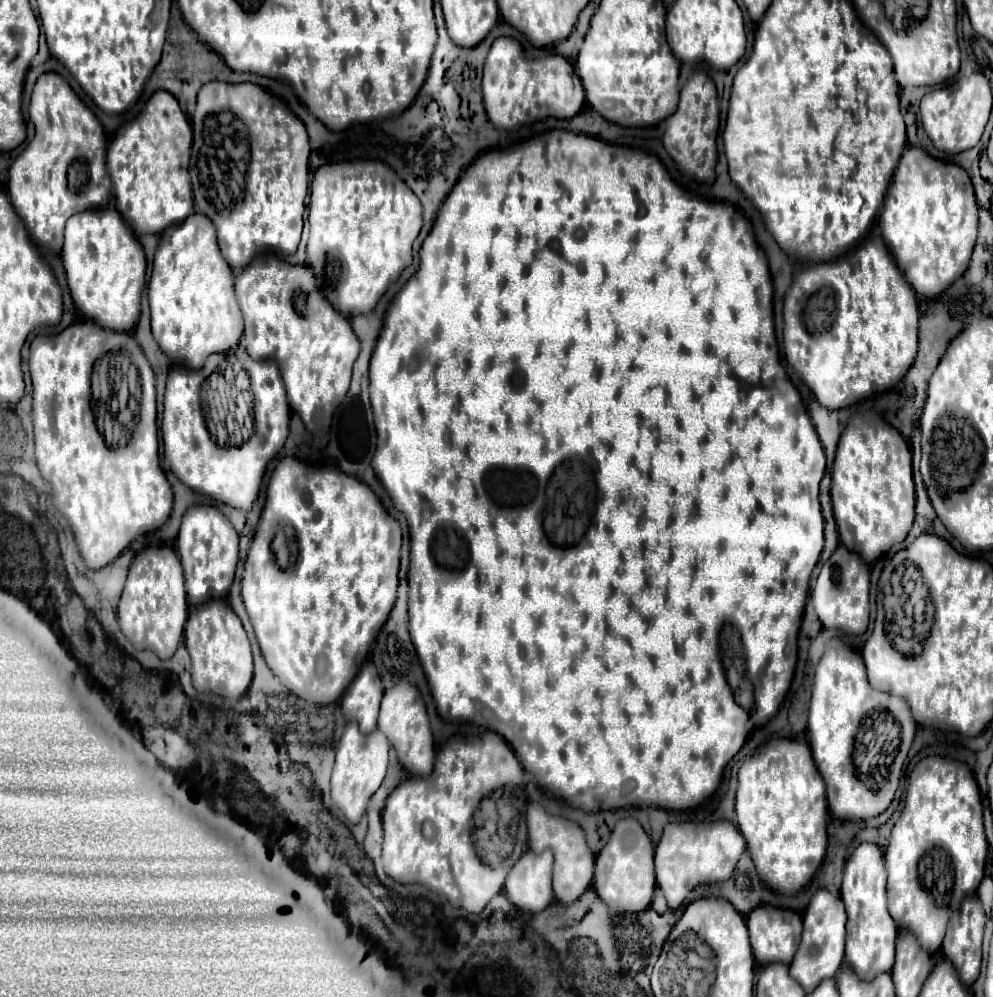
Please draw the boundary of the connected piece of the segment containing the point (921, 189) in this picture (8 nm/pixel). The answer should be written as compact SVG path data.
M905 147L879 227L897 267L917 295L935 299L967 271L977 239L977 211L973 185L963 167L941 163L919 147Z

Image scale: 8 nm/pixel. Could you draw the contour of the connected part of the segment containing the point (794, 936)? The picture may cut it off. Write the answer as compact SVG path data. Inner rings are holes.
M765 905L765 907L759 907L747 915L747 929L749 929L753 957L759 965L769 965L769 963L789 965L793 961L793 955L795 955L797 945L801 941L803 923L801 923L801 917L793 911Z

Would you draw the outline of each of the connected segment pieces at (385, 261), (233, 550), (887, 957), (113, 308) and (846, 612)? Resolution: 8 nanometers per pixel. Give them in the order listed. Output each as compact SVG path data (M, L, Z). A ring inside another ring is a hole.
M363 163L363 165L323 165L315 171L311 183L309 203L309 241L307 241L307 263L315 271L317 287L333 303L343 317L367 315L375 309L387 285L397 281L401 271L411 265L413 241L417 239L423 219L421 205L415 193L397 177L397 173L385 163Z
M195 505L191 507L181 523L181 531L177 537L177 553L183 565L183 575L185 575L185 589L187 589L187 597L193 605L205 603L205 599L225 599L227 591L233 583L235 577L235 567L239 561L239 535L233 529L233 525L229 523L229 519L211 505Z
M861 843L845 863L841 899L847 911L847 937L845 937L845 963L857 973L861 981L873 981L877 975L893 969L897 925L887 911L885 895L885 861L883 853L873 843Z
M115 209L83 211L67 221L63 267L71 297L85 319L119 333L127 333L137 325L147 263L143 247Z
M839 545L821 569L811 601L825 629L839 629L845 635L863 635L869 625L869 565L857 553Z

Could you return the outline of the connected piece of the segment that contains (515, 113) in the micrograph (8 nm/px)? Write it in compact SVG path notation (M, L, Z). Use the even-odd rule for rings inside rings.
M499 37L491 47L483 69L483 103L487 103L487 117L497 129L513 129L547 117L573 119L585 103L585 93L567 59L549 55L545 59L529 61L515 39Z

